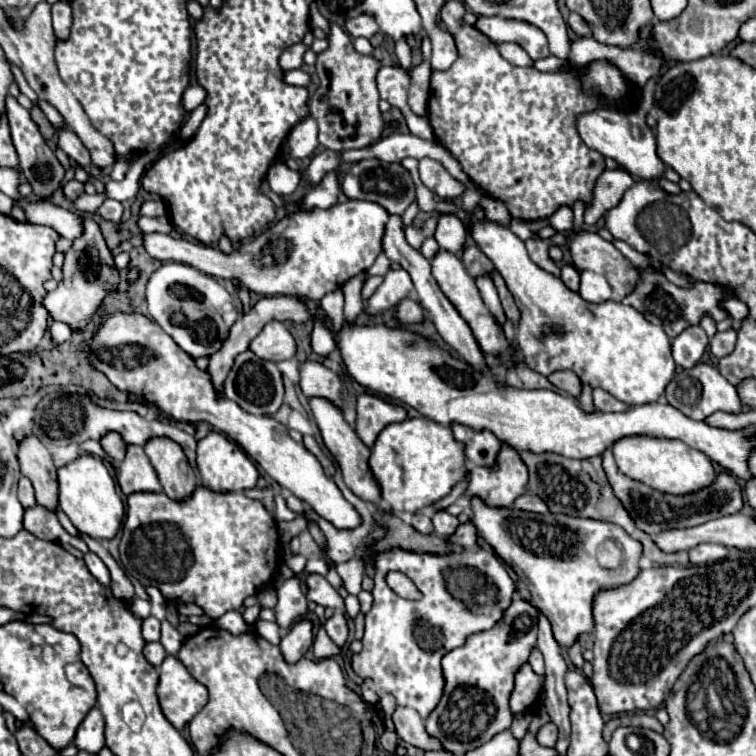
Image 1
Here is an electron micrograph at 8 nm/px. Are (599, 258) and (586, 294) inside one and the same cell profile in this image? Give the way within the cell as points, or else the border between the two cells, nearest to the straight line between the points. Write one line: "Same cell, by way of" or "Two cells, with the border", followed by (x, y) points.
Two cells, with the border (580, 273), (584, 272), (585, 270), (592, 270), (597, 274), (602, 274), (611, 285), (613, 298)

